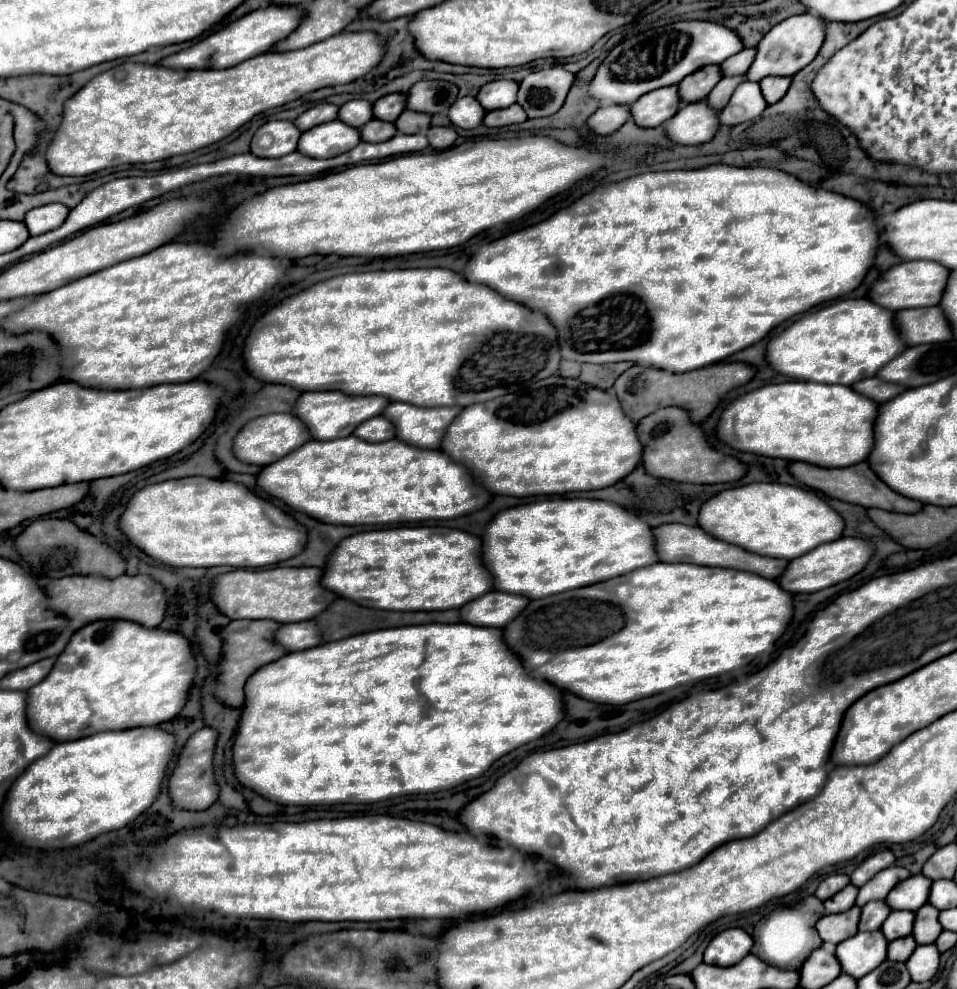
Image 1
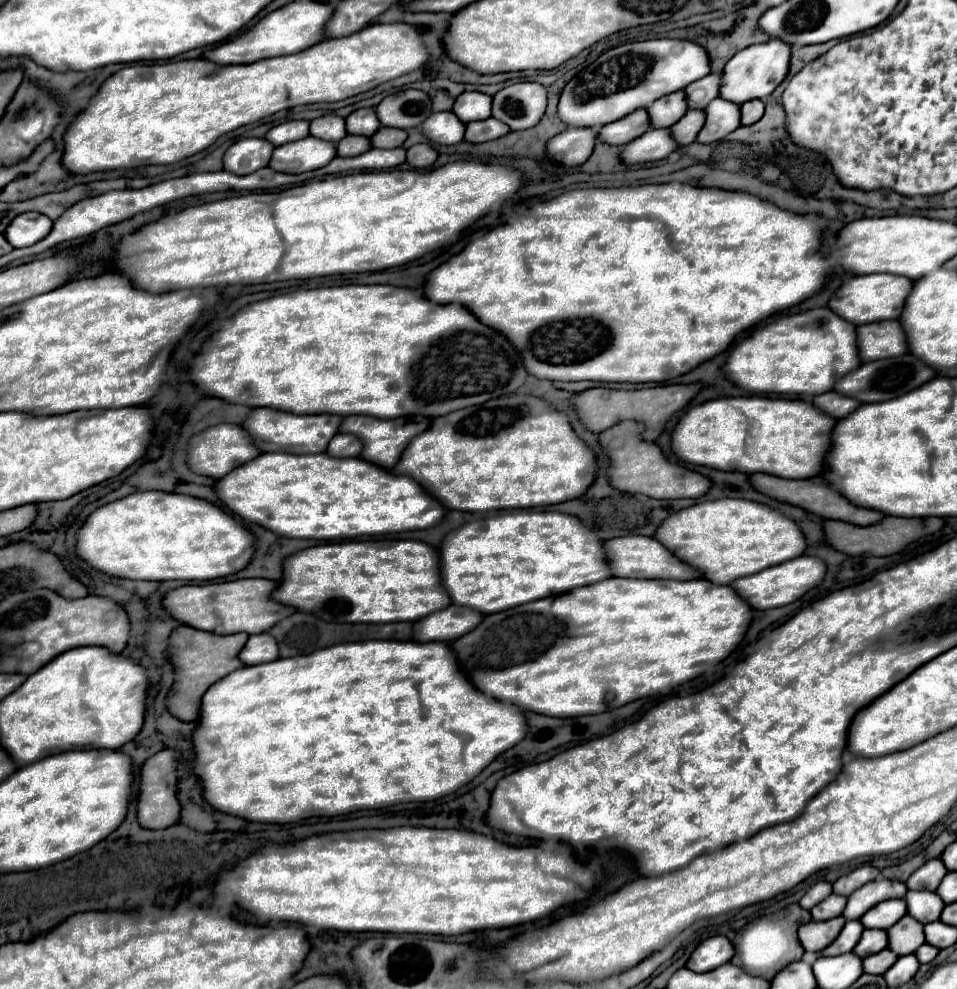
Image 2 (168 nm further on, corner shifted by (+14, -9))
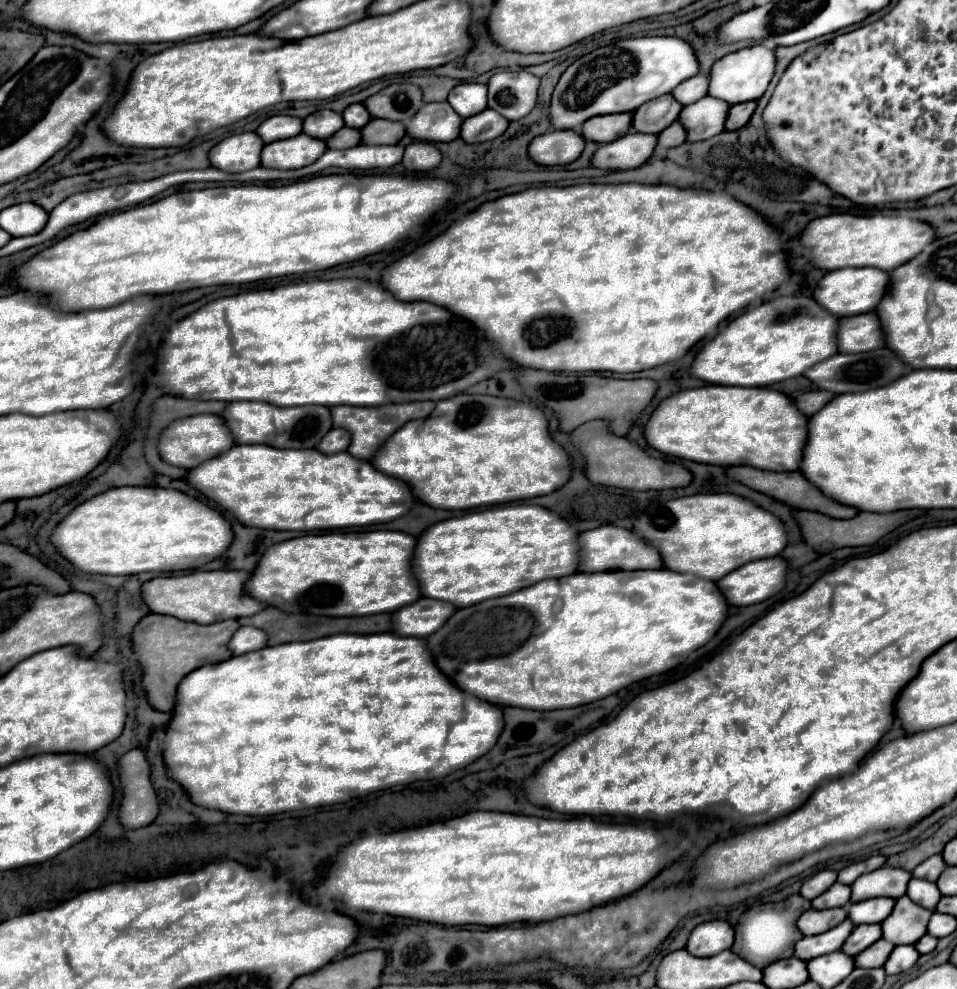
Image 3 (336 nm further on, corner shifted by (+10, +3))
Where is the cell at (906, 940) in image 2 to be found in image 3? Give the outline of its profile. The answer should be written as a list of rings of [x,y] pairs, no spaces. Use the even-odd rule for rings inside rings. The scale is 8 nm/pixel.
[[[901,896],[895,902],[893,912],[881,922],[883,938],[891,944],[915,944],[921,936],[927,934],[927,922],[933,912],[913,904],[909,896]]]

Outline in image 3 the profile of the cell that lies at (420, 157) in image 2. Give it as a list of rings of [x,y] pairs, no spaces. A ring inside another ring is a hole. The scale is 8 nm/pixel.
[[[413,142],[405,148],[403,166],[407,172],[431,172],[441,164],[441,152],[429,142]]]

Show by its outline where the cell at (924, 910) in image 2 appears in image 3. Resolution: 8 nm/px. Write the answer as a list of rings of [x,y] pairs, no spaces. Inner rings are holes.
[[[911,878],[911,880],[909,880],[907,896],[909,896],[915,904],[921,904],[923,908],[929,908],[929,910],[933,910],[933,908],[937,906],[937,902],[941,900],[941,892],[939,892],[939,888],[937,888],[933,882],[917,880],[917,878]]]

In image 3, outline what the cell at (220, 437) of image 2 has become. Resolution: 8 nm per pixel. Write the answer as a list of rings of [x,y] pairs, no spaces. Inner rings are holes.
[[[197,414],[197,416],[189,416],[189,418],[179,418],[173,420],[169,426],[165,426],[159,434],[159,442],[157,442],[157,450],[163,462],[171,464],[171,466],[179,466],[179,468],[195,468],[201,462],[229,450],[233,446],[233,438],[229,434],[229,430],[225,428],[223,420],[215,414]]]

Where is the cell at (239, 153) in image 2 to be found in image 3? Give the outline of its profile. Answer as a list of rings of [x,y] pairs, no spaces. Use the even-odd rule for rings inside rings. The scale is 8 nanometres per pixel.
[[[243,132],[215,144],[209,150],[209,162],[213,168],[239,174],[259,166],[261,150],[263,150],[261,138],[255,132]]]

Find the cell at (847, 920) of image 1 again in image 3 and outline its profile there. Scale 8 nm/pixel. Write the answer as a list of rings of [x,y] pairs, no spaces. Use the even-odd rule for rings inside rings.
[[[811,908],[801,914],[801,918],[797,920],[797,926],[805,936],[815,936],[815,934],[835,928],[845,918],[847,918],[845,908],[833,908],[833,910],[813,910]]]

